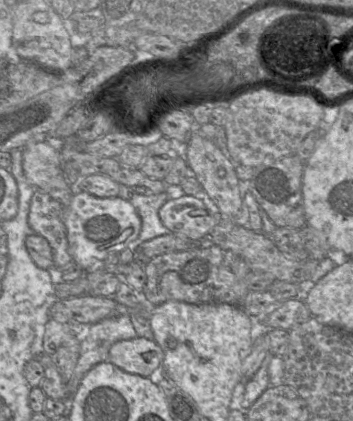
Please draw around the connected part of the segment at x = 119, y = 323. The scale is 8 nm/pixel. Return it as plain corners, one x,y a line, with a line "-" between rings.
129,311
120,312
120,314
92,324
80,345
79,358
70,387
73,397
84,374
98,363
108,360
112,344
134,337
136,337
136,332

